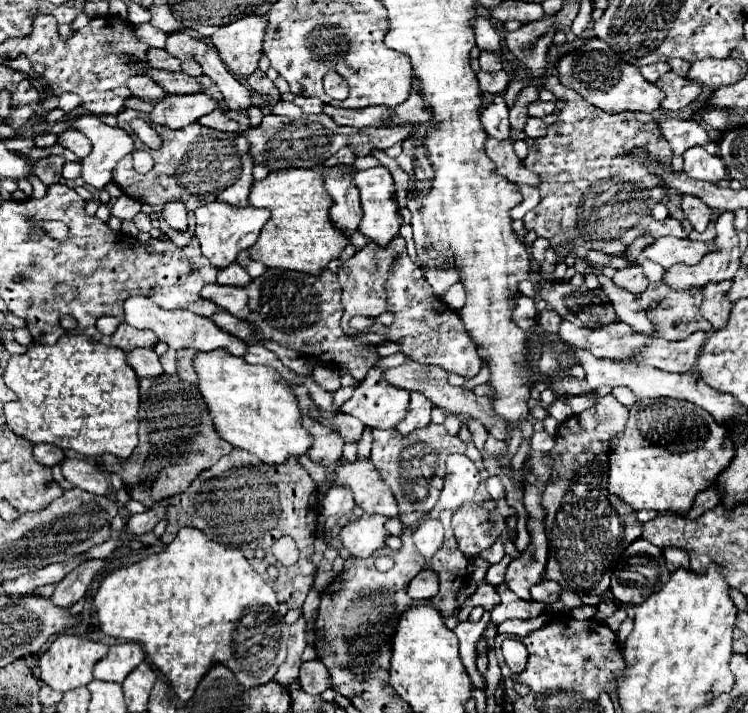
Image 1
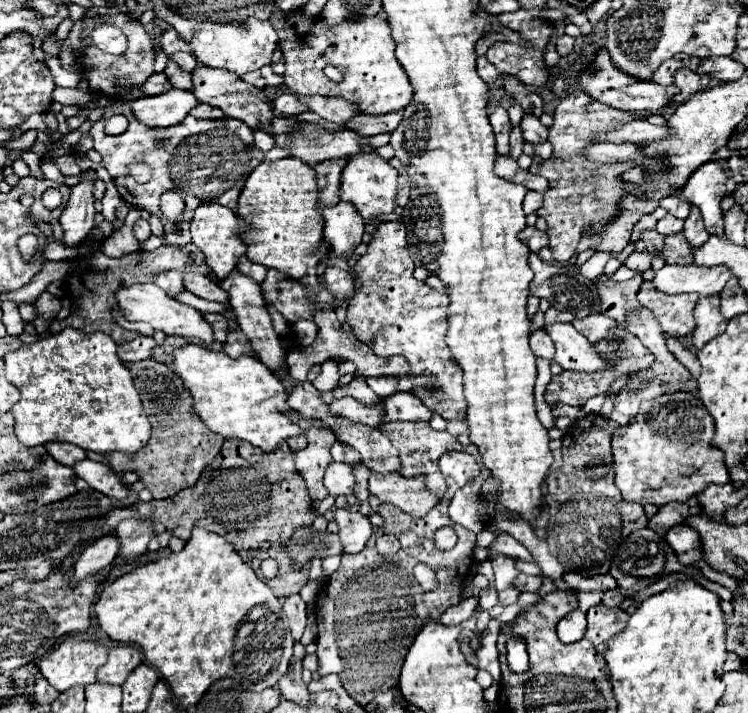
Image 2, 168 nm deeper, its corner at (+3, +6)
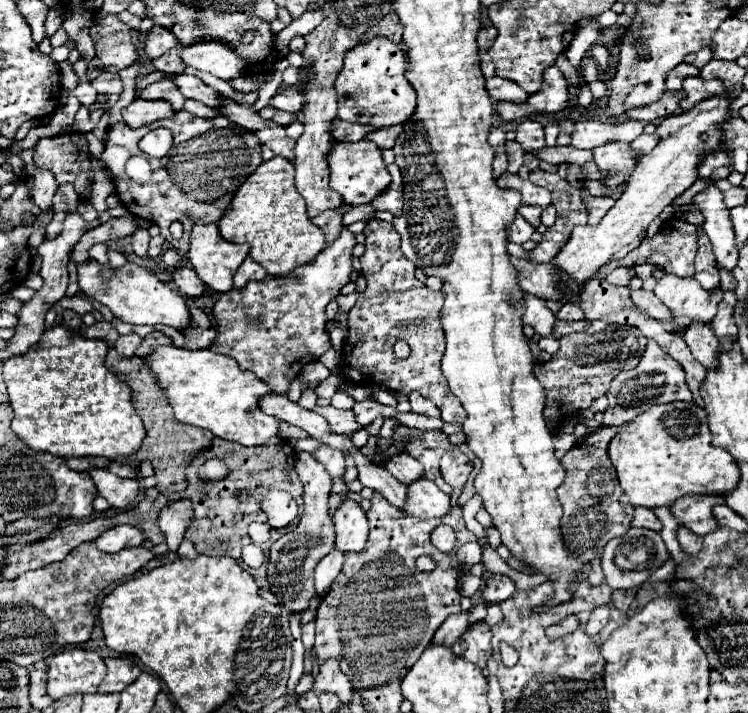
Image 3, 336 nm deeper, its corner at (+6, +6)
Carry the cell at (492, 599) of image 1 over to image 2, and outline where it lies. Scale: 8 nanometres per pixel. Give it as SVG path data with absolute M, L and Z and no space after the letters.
M477 597L461 599L461 603L455 605L455 607L449 607L449 609L441 615L439 621L441 621L443 625L459 625L459 623L463 623L463 621L467 621L467 619L471 617L471 613L475 611L477 603L479 603Z

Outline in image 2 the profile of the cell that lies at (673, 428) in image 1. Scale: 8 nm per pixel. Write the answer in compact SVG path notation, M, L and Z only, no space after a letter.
M665 393L655 405L653 413L639 413L627 425L619 427L613 433L613 467L615 467L615 485L621 491L625 501L631 503L653 503L657 507L671 501L687 501L689 497L701 493L709 483L727 483L729 471L725 467L725 457L719 449L711 445L715 435L713 417L707 413L699 397L689 393Z

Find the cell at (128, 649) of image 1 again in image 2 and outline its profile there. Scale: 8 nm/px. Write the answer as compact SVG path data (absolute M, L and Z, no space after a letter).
M117 645L109 649L109 659L97 671L97 681L109 685L123 685L127 675L141 663L141 651L135 645Z

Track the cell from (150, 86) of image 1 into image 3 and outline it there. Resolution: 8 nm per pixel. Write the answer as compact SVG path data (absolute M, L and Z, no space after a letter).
M160 79L152 85L148 85L142 93L140 93L142 99L148 99L148 101L154 101L154 99L164 99L168 103L172 103L172 109L174 111L182 111L184 109L184 95L176 89L174 81L170 79Z

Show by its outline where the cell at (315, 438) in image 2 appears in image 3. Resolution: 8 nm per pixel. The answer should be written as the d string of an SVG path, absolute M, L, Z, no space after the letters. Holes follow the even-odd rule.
M300 453L296 459L296 471L300 481L304 483L304 515L298 527L272 545L270 561L268 561L268 583L270 591L278 597L290 613L302 613L308 609L310 599L316 595L314 569L324 553L330 553L334 539L334 525L330 517L328 497L332 493L332 479L324 465L320 465L310 453ZM300 577L302 581L300 581Z

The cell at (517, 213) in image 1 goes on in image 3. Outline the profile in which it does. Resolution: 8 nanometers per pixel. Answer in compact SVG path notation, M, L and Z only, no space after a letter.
M520 207L518 211L520 211L520 215L522 215L530 225L534 225L534 229L538 229L542 209L538 209L538 207Z

